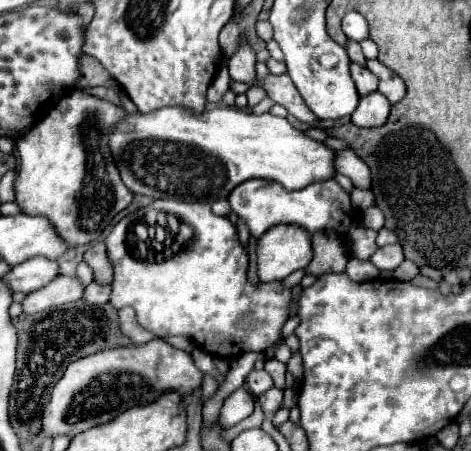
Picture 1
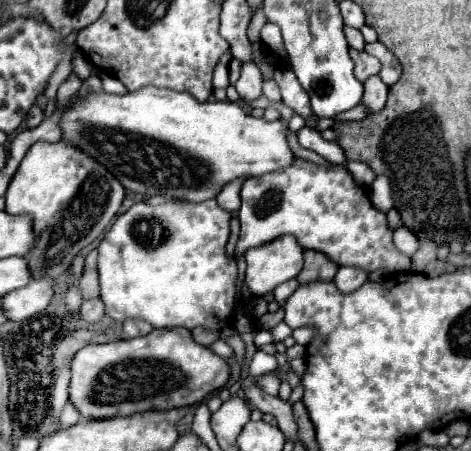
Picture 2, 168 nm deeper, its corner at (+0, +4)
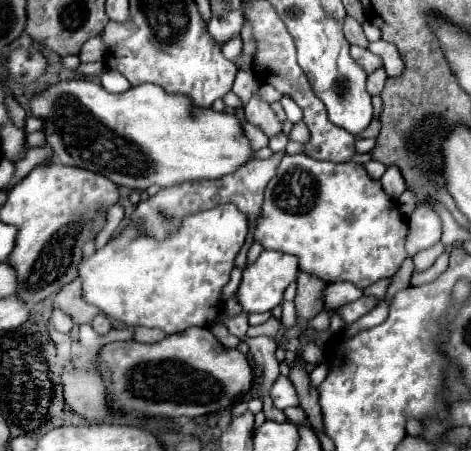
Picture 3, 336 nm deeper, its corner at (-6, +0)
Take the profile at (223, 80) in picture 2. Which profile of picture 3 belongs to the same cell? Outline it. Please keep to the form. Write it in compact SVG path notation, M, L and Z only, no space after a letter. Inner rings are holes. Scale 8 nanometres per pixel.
M238 72L236 74L236 80L232 84L232 92L240 96L240 100L246 104L250 100L250 96L256 92L258 88L258 80L254 76L254 72Z

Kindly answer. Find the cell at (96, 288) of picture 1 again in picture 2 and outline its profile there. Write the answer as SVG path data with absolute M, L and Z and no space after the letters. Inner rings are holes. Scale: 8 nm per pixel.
M96 298L96 300L86 300L86 302L82 302L80 314L82 314L82 318L84 318L86 322L90 322L90 324L100 322L102 316L104 316L104 304L102 304L102 300Z

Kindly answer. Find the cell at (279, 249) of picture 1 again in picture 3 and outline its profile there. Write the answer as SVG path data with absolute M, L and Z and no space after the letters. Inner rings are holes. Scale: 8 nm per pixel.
M262 250L258 260L244 270L238 300L246 314L268 312L282 302L288 284L296 280L298 262L282 252Z

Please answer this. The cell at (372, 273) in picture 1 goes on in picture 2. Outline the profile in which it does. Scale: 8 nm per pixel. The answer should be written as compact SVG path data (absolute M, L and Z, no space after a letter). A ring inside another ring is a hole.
M348 266L338 268L338 272L334 276L334 284L342 294L358 290L366 280L368 280L366 272L360 272L358 268L348 268Z

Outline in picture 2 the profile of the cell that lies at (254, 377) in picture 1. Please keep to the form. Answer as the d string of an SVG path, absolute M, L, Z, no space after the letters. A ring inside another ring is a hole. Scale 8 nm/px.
M268 374L268 376L260 378L258 384L260 384L260 388L264 388L264 392L268 392L272 396L278 396L278 390L280 390L280 378L278 376Z

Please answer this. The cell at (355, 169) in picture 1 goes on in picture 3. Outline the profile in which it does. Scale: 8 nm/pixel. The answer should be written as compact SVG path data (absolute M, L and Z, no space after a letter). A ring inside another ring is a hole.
M298 122L298 124L294 124L294 128L292 128L292 132L290 132L288 138L294 140L294 142L306 144L306 140L310 140L310 132L308 132L308 128L306 128L304 122Z

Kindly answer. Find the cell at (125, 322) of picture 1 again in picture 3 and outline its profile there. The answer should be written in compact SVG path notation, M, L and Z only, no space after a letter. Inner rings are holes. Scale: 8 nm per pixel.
M134 328L134 340L136 342L158 342L166 336L166 332L158 330L158 328Z

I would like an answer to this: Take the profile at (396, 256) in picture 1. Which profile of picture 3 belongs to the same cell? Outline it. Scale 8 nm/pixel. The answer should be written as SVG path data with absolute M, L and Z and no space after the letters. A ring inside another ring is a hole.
M418 206L408 218L408 228L410 228L410 234L406 240L408 256L414 256L420 250L434 246L442 234L440 218L430 206Z

